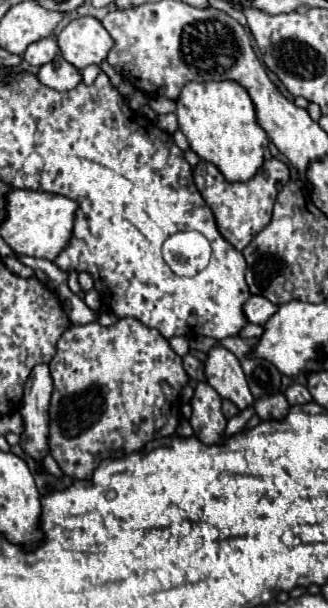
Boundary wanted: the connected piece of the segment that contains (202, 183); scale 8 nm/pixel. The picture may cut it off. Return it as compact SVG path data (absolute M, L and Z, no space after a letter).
M269 158L253 178L245 182L227 182L215 164L201 160L197 166L193 166L193 180L197 190L205 198L207 206L213 210L221 236L227 242L231 242L237 250L243 250L253 240L253 236L261 232L265 224L269 224L275 198L279 190L289 182L289 168L285 162L277 158Z

